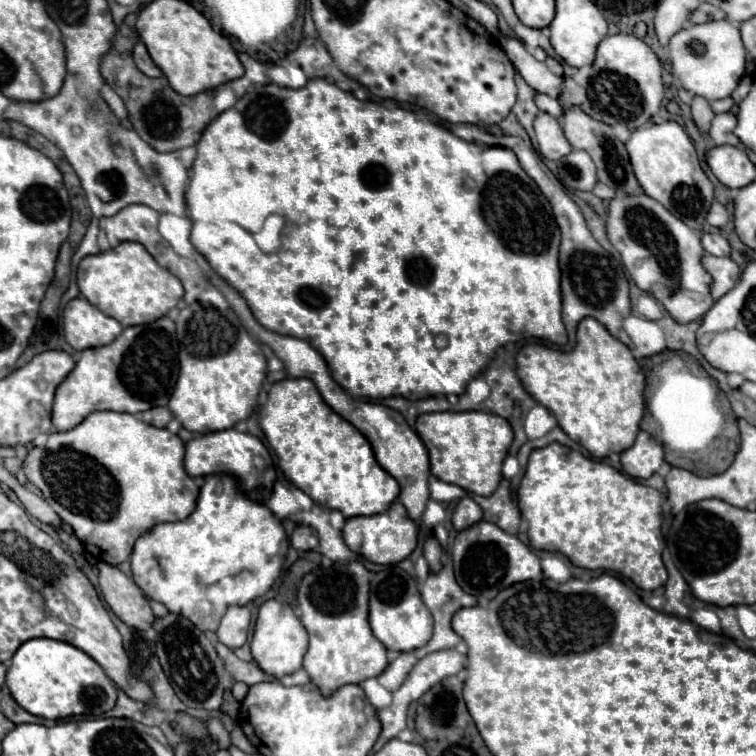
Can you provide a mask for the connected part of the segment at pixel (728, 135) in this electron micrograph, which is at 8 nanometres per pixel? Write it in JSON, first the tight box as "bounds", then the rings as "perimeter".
{"bounds":[710,112,740,146],"perimeter":[[[726,112],[726,114],[716,114],[712,120],[712,128],[710,128],[710,138],[720,146],[720,144],[732,144],[738,146],[740,140],[734,134],[736,128],[736,114]]]}

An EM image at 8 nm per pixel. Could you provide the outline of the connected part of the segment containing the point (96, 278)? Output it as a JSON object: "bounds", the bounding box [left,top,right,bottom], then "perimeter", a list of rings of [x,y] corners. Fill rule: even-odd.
{"bounds":[78,242,184,326],"perimeter":[[[122,242],[116,248],[110,248],[106,252],[86,256],[78,266],[78,288],[82,296],[92,302],[96,308],[100,308],[106,316],[116,318],[122,326],[140,326],[140,324],[152,324],[152,320],[158,320],[160,316],[166,316],[170,308],[178,304],[178,300],[184,296],[182,282],[170,274],[166,268],[162,268],[142,244],[138,242]]]}

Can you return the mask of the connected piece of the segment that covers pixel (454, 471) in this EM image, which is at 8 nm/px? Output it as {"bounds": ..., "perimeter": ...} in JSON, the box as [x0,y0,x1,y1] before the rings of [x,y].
{"bounds":[414,412,512,496],"perimeter":[[[436,412],[422,414],[414,426],[430,456],[430,472],[478,496],[490,496],[502,480],[500,468],[512,444],[510,424],[492,412]]]}

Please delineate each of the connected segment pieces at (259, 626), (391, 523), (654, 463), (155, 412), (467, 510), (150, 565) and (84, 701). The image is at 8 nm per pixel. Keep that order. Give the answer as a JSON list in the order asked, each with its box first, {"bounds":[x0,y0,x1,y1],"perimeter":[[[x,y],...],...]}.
[{"bounds":[250,600,308,680],"perimeter":[[[266,600],[258,610],[250,648],[252,648],[252,658],[258,662],[258,666],[268,676],[280,680],[282,676],[294,674],[302,668],[302,658],[308,648],[308,634],[288,604],[282,604],[278,600]]]},{"bounds":[342,500,418,564],"perimeter":[[[398,500],[386,512],[348,518],[342,528],[342,536],[344,536],[344,542],[348,544],[348,548],[352,548],[352,552],[364,556],[366,560],[370,560],[374,564],[398,564],[412,554],[412,550],[416,548],[416,542],[418,542],[416,524],[408,518],[406,508]]]},{"bounds":[620,430,664,478],"perimeter":[[[644,430],[638,432],[636,442],[620,454],[622,471],[632,478],[650,478],[664,462],[662,446]]]},{"bounds":[142,408,172,428],"perimeter":[[[150,408],[148,412],[142,414],[142,420],[156,428],[166,428],[166,424],[172,420],[172,414],[168,408]]]},{"bounds":[452,496,482,530],"perimeter":[[[468,496],[460,498],[454,508],[454,514],[452,514],[452,526],[456,530],[464,530],[480,520],[482,520],[482,508]]]},{"bounds":[132,474,288,632],"perimeter":[[[212,474],[204,478],[196,510],[186,520],[158,524],[136,540],[132,578],[146,596],[164,600],[170,612],[186,616],[206,632],[218,628],[226,606],[246,606],[270,590],[288,548],[282,522],[266,506],[248,500],[232,476]]]},{"bounds":[6,638,116,720],"perimeter":[[[50,638],[28,640],[16,650],[6,674],[6,686],[26,712],[48,720],[80,714],[100,716],[116,704],[116,686],[104,670],[82,650]]]}]

